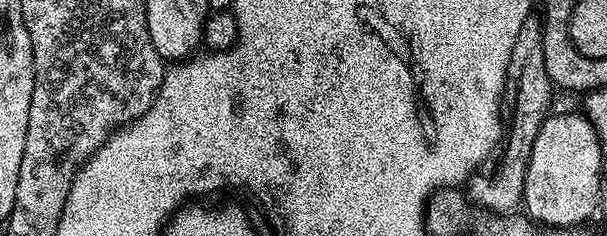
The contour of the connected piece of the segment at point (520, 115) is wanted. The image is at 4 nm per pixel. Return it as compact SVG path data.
M530 16L524 21L522 28L518 28L518 36L514 39L514 49L510 51L504 93L500 96L503 126L500 143L496 146L494 156L482 163L469 176L466 183L467 197L477 207L482 206L480 208L485 211L502 215L521 209L530 152L534 152L534 140L538 140L538 132L542 128L544 119L549 117L553 109L551 108L552 93L554 93L554 87L546 72L544 27L539 17Z

